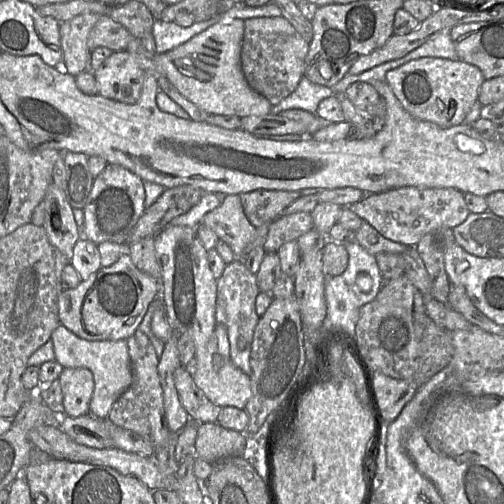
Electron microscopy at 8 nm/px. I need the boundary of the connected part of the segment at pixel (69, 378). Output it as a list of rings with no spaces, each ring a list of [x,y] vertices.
[[[64,368],[58,378],[63,392],[64,416],[89,414],[94,377],[87,368]]]

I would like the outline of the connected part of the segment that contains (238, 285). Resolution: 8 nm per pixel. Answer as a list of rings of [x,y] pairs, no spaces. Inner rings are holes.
[[[235,259],[226,265],[222,276],[217,280],[217,299],[215,318],[218,325],[224,325],[228,331],[230,360],[247,375],[251,375],[250,351],[254,331],[259,321],[256,312],[256,297],[259,293],[256,275]]]

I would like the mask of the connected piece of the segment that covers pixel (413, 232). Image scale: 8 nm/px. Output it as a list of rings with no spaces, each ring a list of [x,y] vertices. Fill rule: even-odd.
[[[403,187],[378,194],[366,194],[359,202],[343,207],[348,207],[385,238],[407,246],[416,246],[424,235],[435,229],[455,228],[470,214],[464,193],[454,188]]]

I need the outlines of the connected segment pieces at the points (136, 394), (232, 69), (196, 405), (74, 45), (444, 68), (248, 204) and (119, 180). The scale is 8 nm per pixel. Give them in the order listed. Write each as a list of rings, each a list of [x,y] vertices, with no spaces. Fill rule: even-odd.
[[[140,330],[126,340],[130,357],[132,383],[116,400],[106,417],[113,424],[131,430],[148,441],[154,448],[171,444],[172,433],[166,424],[163,391],[158,374],[159,358],[149,339]]]
[[[233,19],[216,23],[187,42],[166,53],[153,54],[145,49],[140,39],[132,37],[127,50],[147,73],[163,75],[176,90],[208,114],[237,117],[270,114],[269,100],[248,84],[241,65],[244,20]]]
[[[180,366],[174,372],[174,383],[180,402],[196,423],[215,423],[222,407],[213,404],[196,386],[192,374]]]
[[[85,13],[60,23],[63,62],[61,68],[71,76],[87,71],[90,66],[88,36],[102,15]]]
[[[433,57],[412,60],[386,73],[386,82],[404,109],[413,117],[441,128],[464,123],[485,80],[481,70],[472,64]]]
[[[255,190],[241,193],[240,201],[247,219],[259,228],[274,221],[299,197],[298,191]]]
[[[108,164],[94,180],[88,203],[84,207],[84,224],[79,227],[81,238],[99,245],[113,242],[126,245],[130,234],[146,209],[143,180],[130,170]]]

